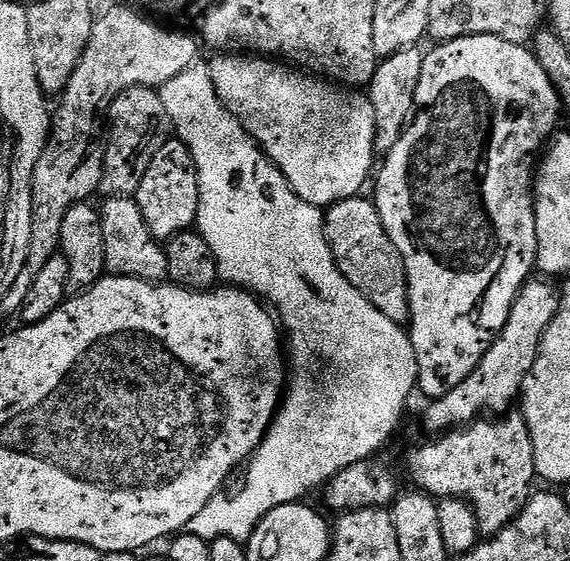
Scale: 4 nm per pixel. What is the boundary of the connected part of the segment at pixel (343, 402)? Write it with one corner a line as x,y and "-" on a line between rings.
194,64
191,68
179,72
179,76
175,76
175,80
166,82
160,87
159,93
163,100
163,108
167,108
167,116
173,121
176,137
189,147
197,165
201,195
199,196
199,212
197,213
195,230
196,233
203,236
203,240
207,240
207,244
215,256
220,281
247,290
268,304
283,331
284,341
287,343
287,389
284,391
281,404
277,408
277,415
274,416
265,438
259,444
257,453
247,463
249,471
245,474
245,483
230,498
225,492
216,494
184,528
184,533
199,536
204,542
210,543
220,538
230,538
245,544
255,532
259,520
263,520
263,516
267,516
267,512
271,512
283,504
308,499
307,496
312,490
320,491
326,482
329,482
339,472
343,472
343,468
351,468
351,464
359,464
364,460
372,459
376,455
373,453
396,432
397,425
400,424
401,417
405,414
405,405
408,404
409,397
412,396
413,390
418,389
415,348
411,344
406,327
395,320
387,320
387,316
383,316
383,312
379,312
379,308
375,308
375,304
371,304
371,300
367,300
367,296
363,296
363,292
359,292
359,288
355,288
351,284
351,280
347,280
347,276
343,276
343,272
339,272
337,262
333,258
329,241
325,235
325,215
322,207
319,208
312,206
309,202
304,202
297,195
300,193
289,185
285,171
281,169
280,165
258,146
257,141
249,137
244,124
225,107
224,102
215,92
215,84
209,75
208,65

